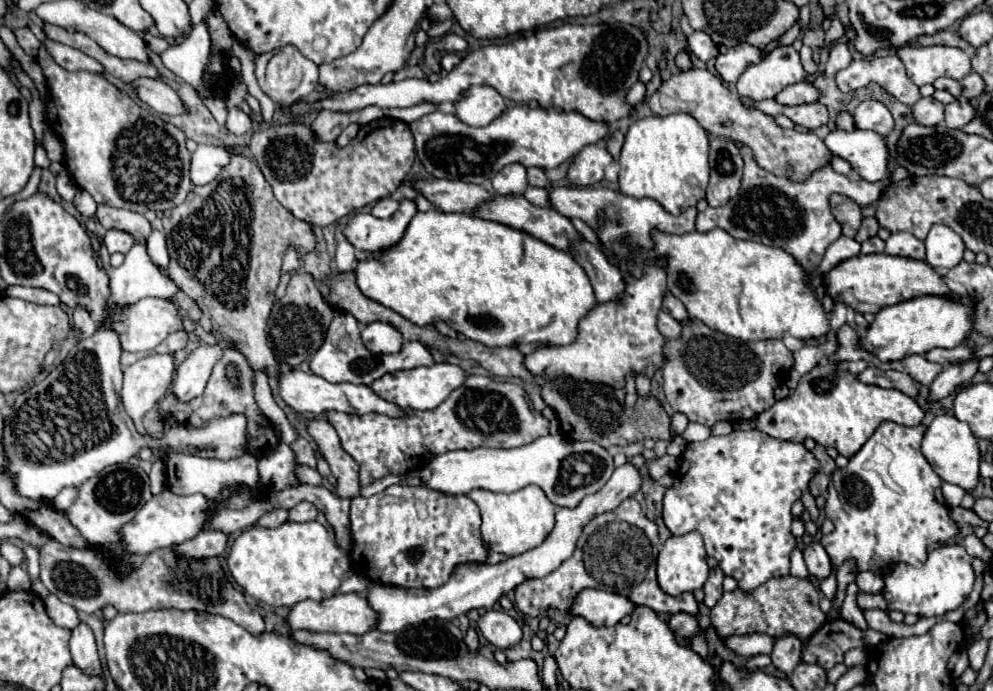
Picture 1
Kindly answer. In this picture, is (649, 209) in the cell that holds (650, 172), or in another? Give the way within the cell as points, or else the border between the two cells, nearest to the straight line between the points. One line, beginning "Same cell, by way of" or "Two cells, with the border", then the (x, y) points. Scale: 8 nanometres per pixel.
Two cells, with the border (616, 189), (627, 196), (652, 198), (661, 204), (667, 212), (673, 214), (673, 216), (678, 216), (687, 208), (695, 207)

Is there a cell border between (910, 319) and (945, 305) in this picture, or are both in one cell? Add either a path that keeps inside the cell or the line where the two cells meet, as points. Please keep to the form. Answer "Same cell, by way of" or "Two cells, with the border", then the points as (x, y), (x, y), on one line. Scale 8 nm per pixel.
Same cell, by way of (910, 325), (941, 317)

